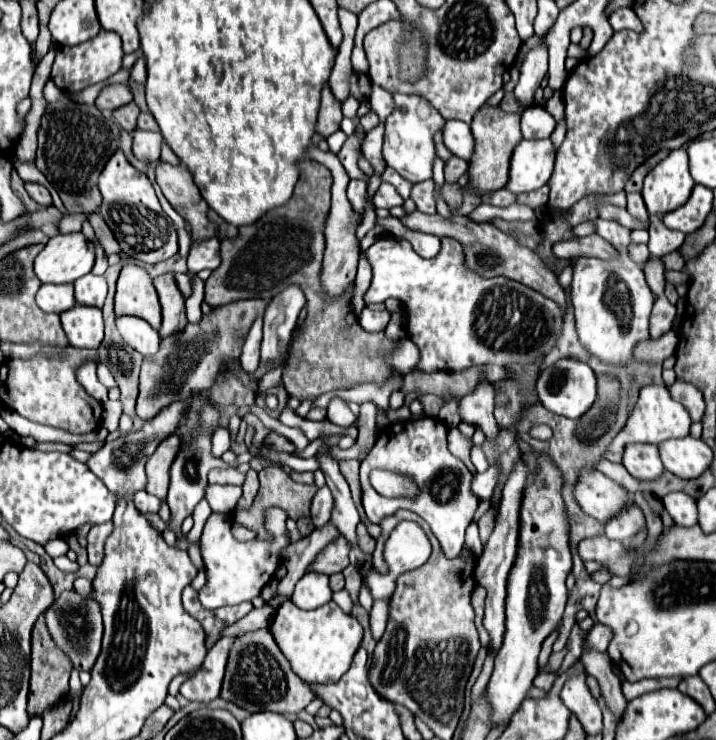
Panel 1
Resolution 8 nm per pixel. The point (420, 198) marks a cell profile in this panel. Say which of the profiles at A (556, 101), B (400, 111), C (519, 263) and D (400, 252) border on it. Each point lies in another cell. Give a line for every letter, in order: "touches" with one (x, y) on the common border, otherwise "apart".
A: apart
B: touches (422, 181)
C: touches (426, 212)
D: apart

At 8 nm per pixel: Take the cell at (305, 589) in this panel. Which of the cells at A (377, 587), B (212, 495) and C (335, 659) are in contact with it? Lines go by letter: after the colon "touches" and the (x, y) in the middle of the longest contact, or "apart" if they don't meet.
A: apart
B: apart
C: touches (309, 609)

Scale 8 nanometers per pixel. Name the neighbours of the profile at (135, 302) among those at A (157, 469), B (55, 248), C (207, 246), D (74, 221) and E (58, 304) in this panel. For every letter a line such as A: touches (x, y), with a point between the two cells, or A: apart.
A: apart
B: apart
C: apart
D: apart
E: apart

